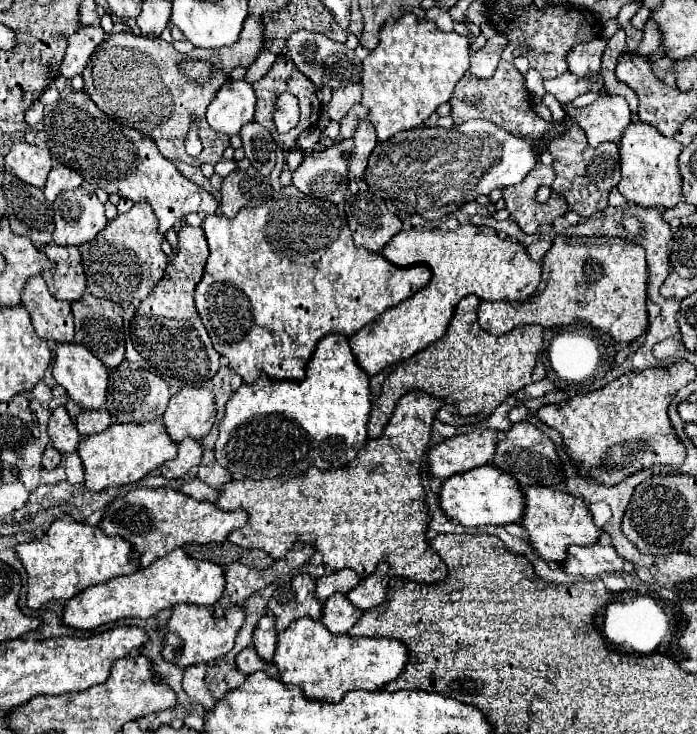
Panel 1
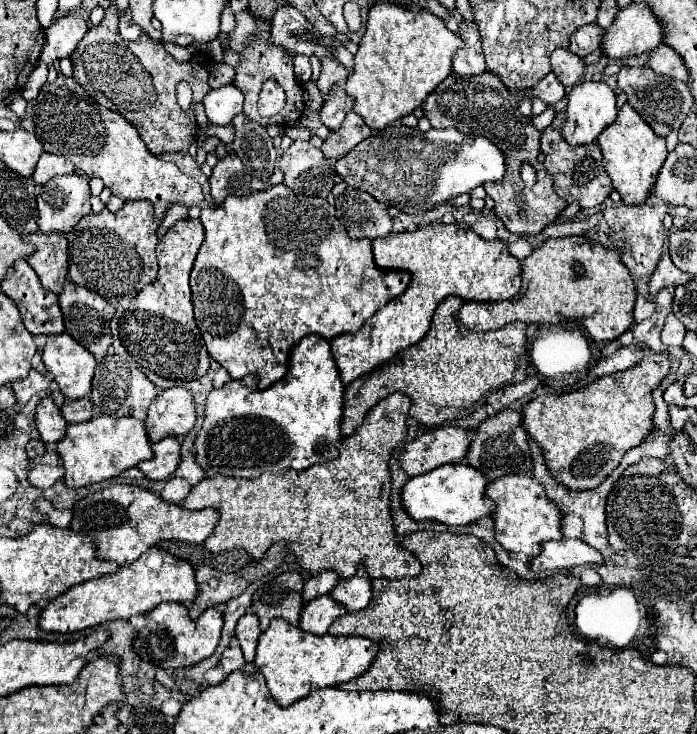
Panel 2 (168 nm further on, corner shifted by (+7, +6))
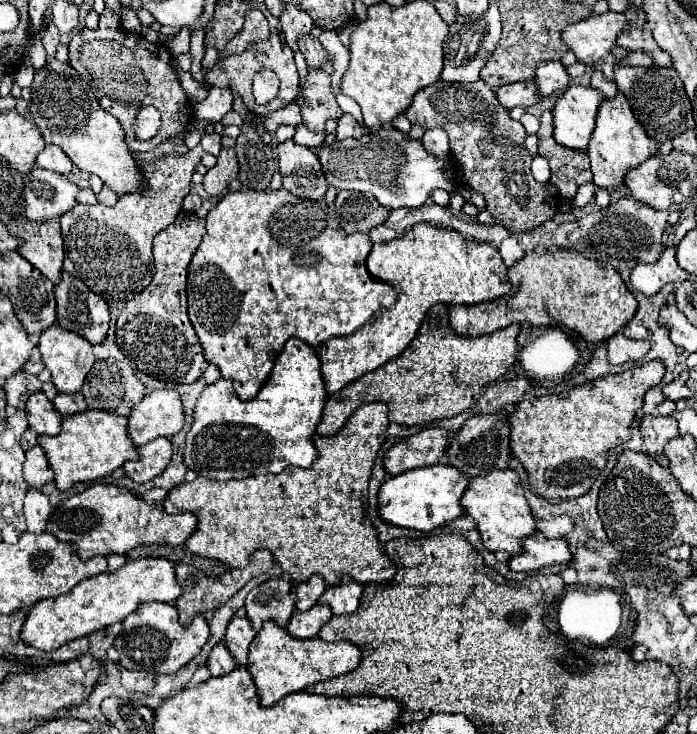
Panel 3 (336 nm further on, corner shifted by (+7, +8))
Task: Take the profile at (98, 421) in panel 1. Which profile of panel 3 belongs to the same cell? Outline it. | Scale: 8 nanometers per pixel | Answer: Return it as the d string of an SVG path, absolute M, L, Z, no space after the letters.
M59 392L53 400L55 408L59 410L61 416L69 416L69 414L79 414L83 410L87 410L87 402L83 398L83 394L75 392L75 394L65 394L65 392Z

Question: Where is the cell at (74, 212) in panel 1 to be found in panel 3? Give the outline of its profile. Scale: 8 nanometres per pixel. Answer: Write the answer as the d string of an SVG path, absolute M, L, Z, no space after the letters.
M33 168L25 176L25 202L27 218L33 222L47 222L61 218L77 204L79 188L69 182L65 174Z

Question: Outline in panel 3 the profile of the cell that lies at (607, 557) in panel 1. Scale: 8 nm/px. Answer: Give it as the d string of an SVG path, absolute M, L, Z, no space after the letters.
M535 532L523 540L523 552L509 560L509 568L515 572L541 570L551 564L569 564L571 550L565 538L545 538L545 534Z

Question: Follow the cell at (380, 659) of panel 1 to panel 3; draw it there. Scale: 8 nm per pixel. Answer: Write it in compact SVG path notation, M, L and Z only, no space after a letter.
M263 622L263 628L257 632L249 646L249 664L247 670L255 680L259 698L263 706L271 706L285 698L287 694L305 690L327 678L335 678L355 670L361 662L361 650L347 640L341 642L323 642L321 638L301 640L287 634L277 622Z

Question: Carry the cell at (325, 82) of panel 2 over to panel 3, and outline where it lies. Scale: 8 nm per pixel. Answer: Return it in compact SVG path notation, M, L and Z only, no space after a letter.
M303 36L299 40L299 48L301 48L301 54L307 60L307 66L313 68L313 70L317 70L319 66L323 66L323 62L331 62L331 56L325 52L325 48L321 46L321 42L317 38Z

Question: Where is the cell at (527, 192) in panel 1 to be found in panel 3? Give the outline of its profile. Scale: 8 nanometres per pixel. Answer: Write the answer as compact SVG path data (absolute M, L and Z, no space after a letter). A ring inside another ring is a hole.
M481 78L471 84L445 84L439 80L415 94L405 116L411 124L419 124L425 130L443 128L449 134L459 180L485 196L487 210L509 232L533 230L559 212L559 198L531 174L533 158L525 148L527 134L523 124L499 106L495 90L481 82ZM483 150L487 150L487 156L483 156Z

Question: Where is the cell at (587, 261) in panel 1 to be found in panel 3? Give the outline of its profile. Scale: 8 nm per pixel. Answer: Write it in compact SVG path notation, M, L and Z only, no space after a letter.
M557 250L557 252L545 252L545 254L527 252L519 262L515 262L509 268L509 280L511 280L511 292L507 296L501 296L491 302L473 304L473 306L463 306L463 304L451 306L449 320L453 330L465 336L483 336L483 334L501 330L513 322L519 322L519 324L529 322L535 326L561 324L569 330L579 332L585 342L603 342L603 340L609 340L619 330L623 330L637 310L637 298L629 292L621 274L611 264L599 264L595 260L583 258L583 254L579 254L577 250Z

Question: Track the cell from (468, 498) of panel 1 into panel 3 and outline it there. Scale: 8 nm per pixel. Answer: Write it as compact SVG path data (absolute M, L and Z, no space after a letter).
M433 464L427 468L415 468L405 474L391 476L379 488L379 514L385 522L401 528L413 528L429 532L437 526L445 526L451 520L463 516L461 498L469 486L467 474L455 470L455 466Z

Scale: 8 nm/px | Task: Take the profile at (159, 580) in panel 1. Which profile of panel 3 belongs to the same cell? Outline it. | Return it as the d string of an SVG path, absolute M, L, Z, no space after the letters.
M149 556L127 560L127 564L115 572L91 576L63 596L37 602L27 614L21 638L39 650L55 650L69 640L87 636L115 622L123 622L143 602L175 602L181 592L179 582L175 582L175 564L169 560Z

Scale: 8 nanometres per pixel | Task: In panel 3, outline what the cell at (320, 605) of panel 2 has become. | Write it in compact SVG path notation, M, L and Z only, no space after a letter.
M315 604L307 612L293 612L291 622L287 626L287 632L295 638L315 638L321 630L321 626L331 618L331 608L323 604Z

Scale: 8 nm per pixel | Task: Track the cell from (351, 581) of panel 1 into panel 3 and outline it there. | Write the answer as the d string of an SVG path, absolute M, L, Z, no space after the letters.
M315 574L307 582L297 584L297 590L295 590L295 608L301 610L301 612L309 610L311 606L317 604L317 600L325 592L325 588L327 588L327 582L319 574Z

